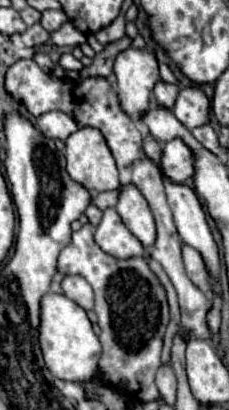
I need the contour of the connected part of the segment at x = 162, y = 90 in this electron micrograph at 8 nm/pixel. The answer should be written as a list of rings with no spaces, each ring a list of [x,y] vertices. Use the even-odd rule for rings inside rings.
[[[157,82],[155,90],[153,90],[153,96],[155,96],[157,106],[161,106],[165,110],[173,110],[173,104],[177,100],[177,92],[179,92],[177,86],[165,84],[165,82]]]

